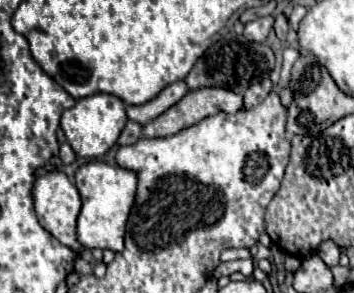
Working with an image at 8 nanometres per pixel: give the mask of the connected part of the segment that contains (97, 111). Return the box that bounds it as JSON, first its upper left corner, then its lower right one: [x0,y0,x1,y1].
[61,93,127,157]

